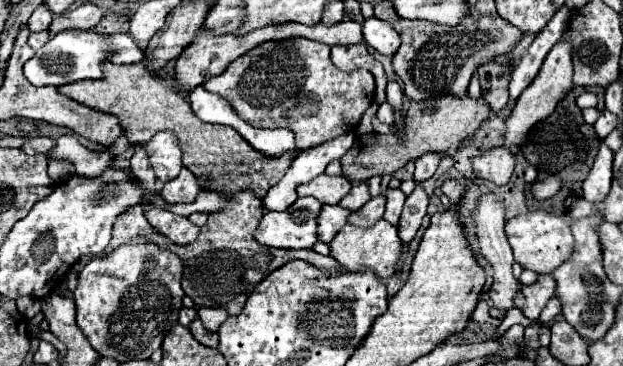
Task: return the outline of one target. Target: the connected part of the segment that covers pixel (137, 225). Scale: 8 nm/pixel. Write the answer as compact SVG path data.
M134 206L134 210L128 210L126 214L122 214L122 218L118 218L118 222L114 222L112 240L110 240L110 244L108 244L108 248L106 248L104 252L114 250L114 246L118 246L118 244L122 244L122 242L126 242L126 240L130 240L130 238L136 238L136 236L140 236L140 234L152 236L152 230L150 230L150 228L152 228L152 226L148 226L148 220L144 218L144 210L142 210L142 206Z

